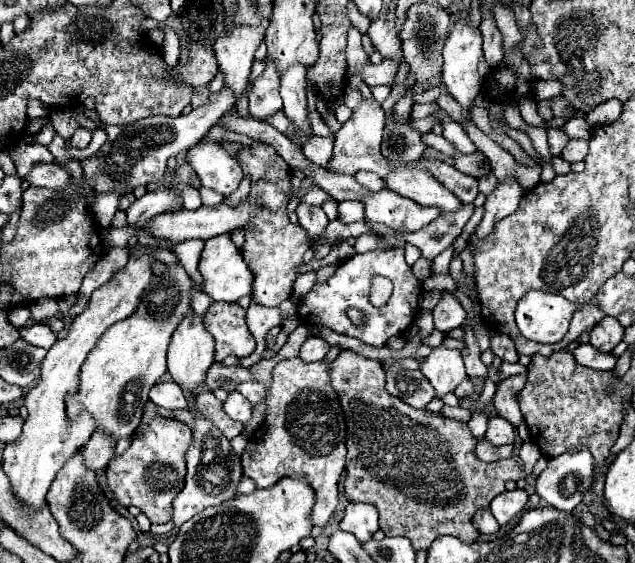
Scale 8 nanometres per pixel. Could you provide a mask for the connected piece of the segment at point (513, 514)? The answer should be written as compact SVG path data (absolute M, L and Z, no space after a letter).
M513 490L513 492L503 492L499 494L489 510L491 514L495 516L495 520L499 522L499 526L505 526L509 524L511 520L515 520L517 516L521 516L521 512L525 510L525 504L527 504L529 496L525 490Z

